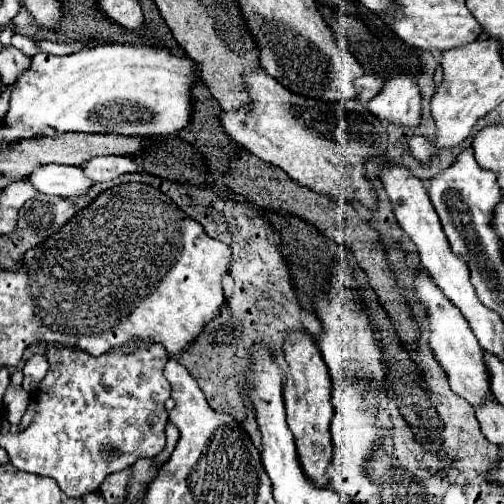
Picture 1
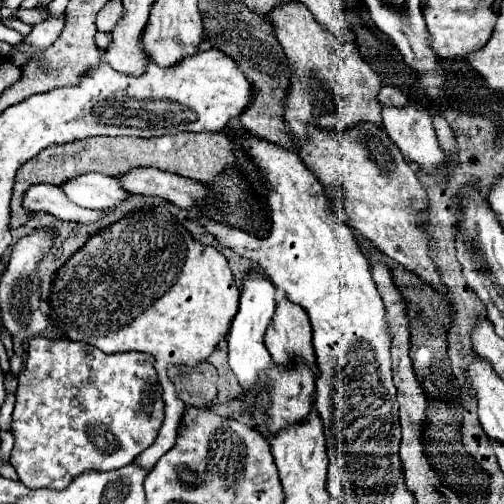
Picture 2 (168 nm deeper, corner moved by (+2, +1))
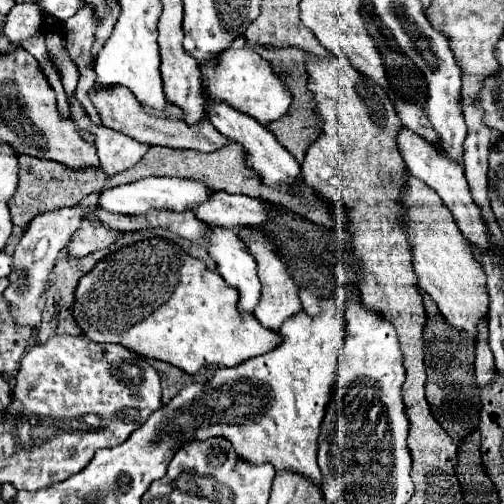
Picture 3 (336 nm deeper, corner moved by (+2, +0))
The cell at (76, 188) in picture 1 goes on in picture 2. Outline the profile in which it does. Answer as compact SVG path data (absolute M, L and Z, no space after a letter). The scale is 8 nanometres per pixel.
M78 174L72 182L64 182L58 186L64 194L78 202L84 208L110 208L126 198L126 190L116 182L116 178L108 178L104 174Z

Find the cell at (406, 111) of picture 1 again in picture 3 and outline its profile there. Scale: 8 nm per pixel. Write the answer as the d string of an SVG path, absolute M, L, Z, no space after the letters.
M404 127L404 129L400 131L400 135L398 135L398 147L400 147L400 153L402 153L402 159L404 159L404 163L406 163L408 173L410 173L412 177L424 181L428 187L432 187L432 189L440 195L440 199L444 201L444 205L452 211L452 215L454 215L454 219L456 219L456 223L458 223L458 227L460 227L460 231L464 233L464 237L466 237L468 241L472 241L472 243L478 247L480 255L486 255L486 253L488 253L488 245L490 245L490 239L486 239L486 237L488 237L488 225L486 225L486 221L484 221L484 217L482 217L480 205L478 205L478 203L472 199L472 195L470 195L470 187L468 187L468 183L466 183L466 177L464 177L462 167L460 167L458 163L454 163L454 161L444 159L444 157L436 151L434 145L430 145L426 139L422 139L420 135L412 133L412 131L406 129L406 127Z

